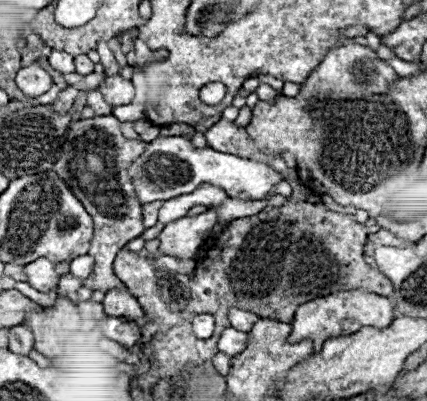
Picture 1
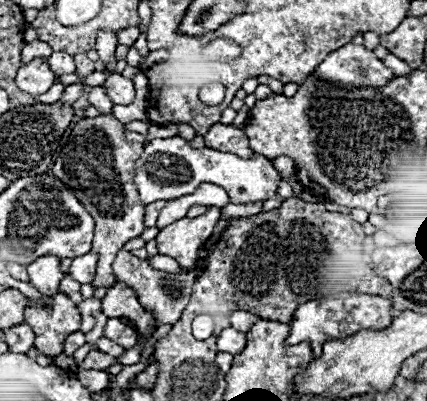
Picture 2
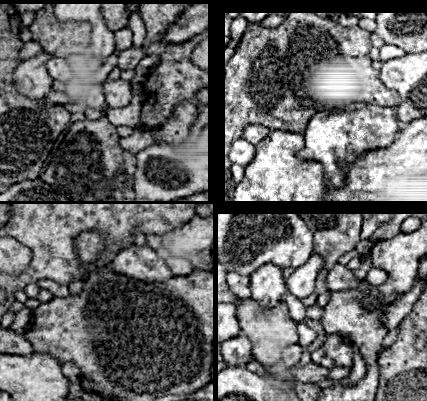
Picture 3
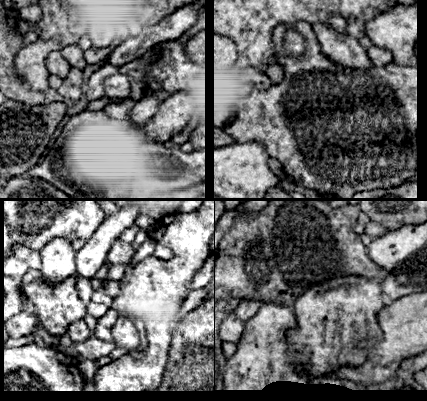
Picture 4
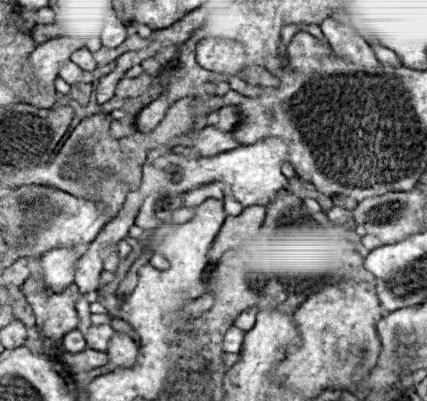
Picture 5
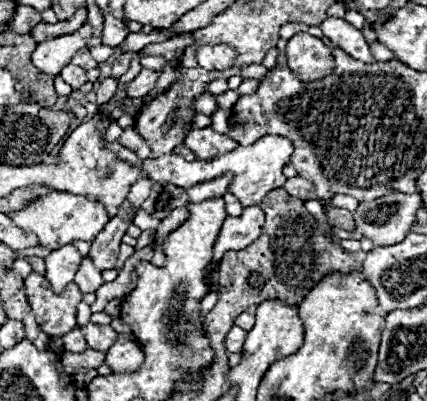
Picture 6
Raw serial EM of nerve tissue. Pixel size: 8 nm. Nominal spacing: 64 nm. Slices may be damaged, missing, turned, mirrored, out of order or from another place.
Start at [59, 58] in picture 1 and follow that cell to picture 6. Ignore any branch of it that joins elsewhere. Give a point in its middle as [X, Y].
[75, 77]

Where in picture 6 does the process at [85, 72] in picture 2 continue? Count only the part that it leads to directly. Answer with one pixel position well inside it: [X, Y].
[84, 59]

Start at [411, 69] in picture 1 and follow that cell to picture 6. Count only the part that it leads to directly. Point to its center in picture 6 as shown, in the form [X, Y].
[382, 54]

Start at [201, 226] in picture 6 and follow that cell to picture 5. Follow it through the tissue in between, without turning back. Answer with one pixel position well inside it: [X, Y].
[158, 310]

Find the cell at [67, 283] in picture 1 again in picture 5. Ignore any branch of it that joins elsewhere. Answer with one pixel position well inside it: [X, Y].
[83, 307]

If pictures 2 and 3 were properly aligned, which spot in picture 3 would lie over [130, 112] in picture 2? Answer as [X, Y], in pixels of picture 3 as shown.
[124, 115]

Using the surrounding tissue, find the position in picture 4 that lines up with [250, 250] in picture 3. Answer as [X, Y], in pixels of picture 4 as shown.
[36, 226]

